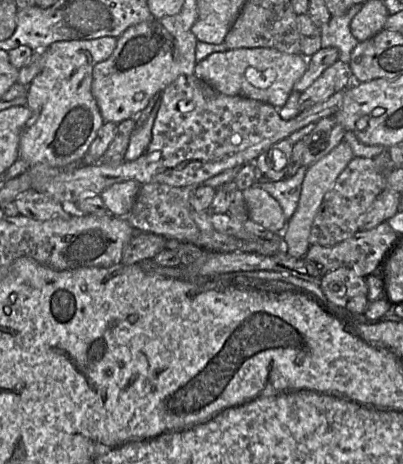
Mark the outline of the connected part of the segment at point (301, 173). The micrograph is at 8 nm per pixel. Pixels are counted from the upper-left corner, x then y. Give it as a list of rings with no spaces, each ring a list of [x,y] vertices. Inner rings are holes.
[[[301,166],[291,177],[277,182],[257,181],[253,186],[268,192],[279,203],[286,220],[289,221],[298,207],[306,170],[305,166]]]

